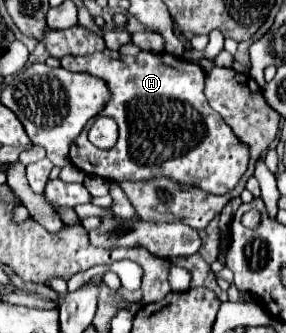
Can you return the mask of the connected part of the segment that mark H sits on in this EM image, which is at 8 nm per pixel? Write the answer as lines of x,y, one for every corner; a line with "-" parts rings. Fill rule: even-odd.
105,49
83,57
65,55
61,67
105,79
111,97
99,115
113,115
119,125
117,145
111,151
101,151
87,139
87,131
95,121
89,119
81,135
71,143
69,153
71,163
83,173
109,181
171,177
215,195
229,193
239,183
247,169
249,149
233,135
219,113
209,107
203,95
205,71
197,63
169,53
141,51
135,57
127,57

